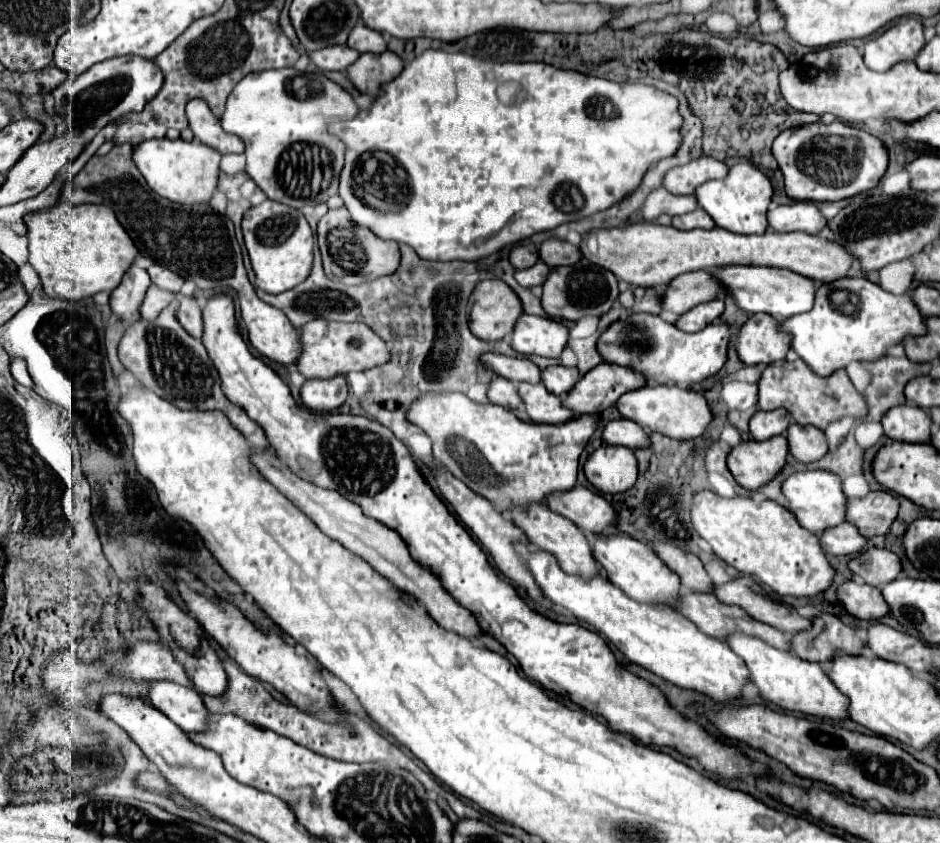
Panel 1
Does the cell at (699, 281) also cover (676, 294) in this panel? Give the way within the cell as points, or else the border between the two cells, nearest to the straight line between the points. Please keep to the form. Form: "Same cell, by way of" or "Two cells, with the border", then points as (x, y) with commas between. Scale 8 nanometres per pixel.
Same cell, by way of (684, 290)

